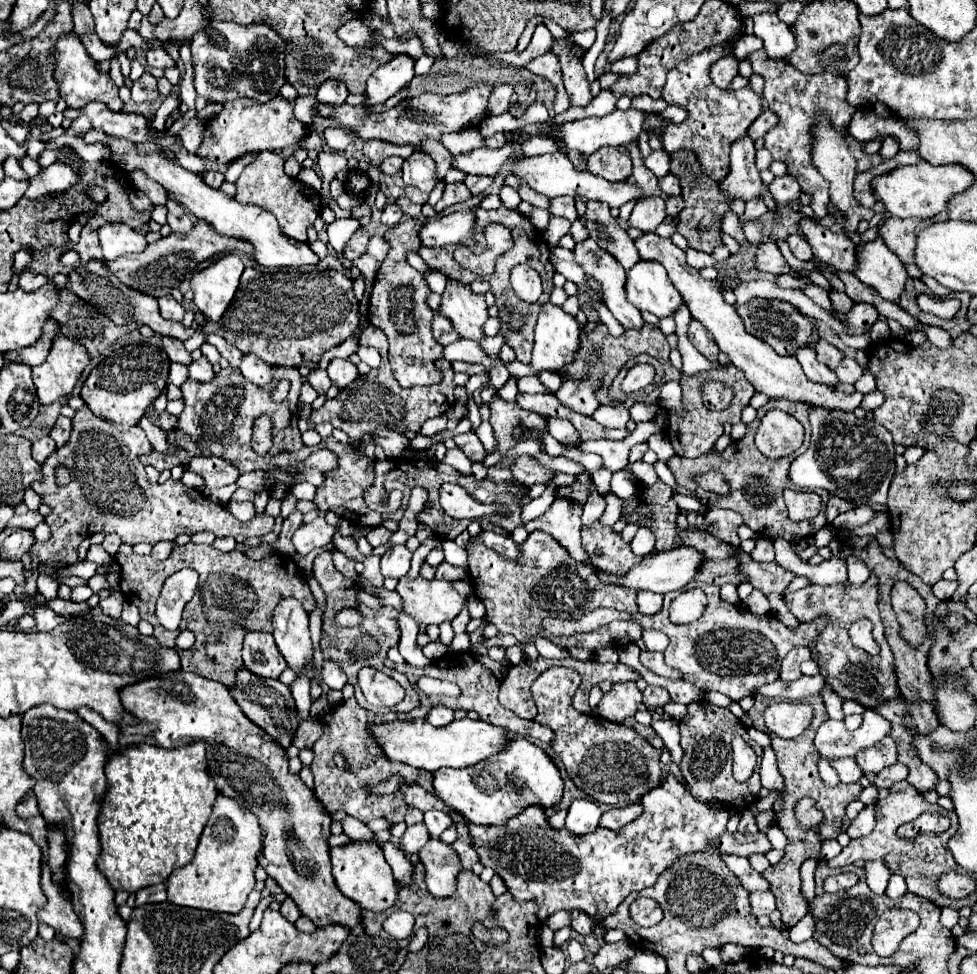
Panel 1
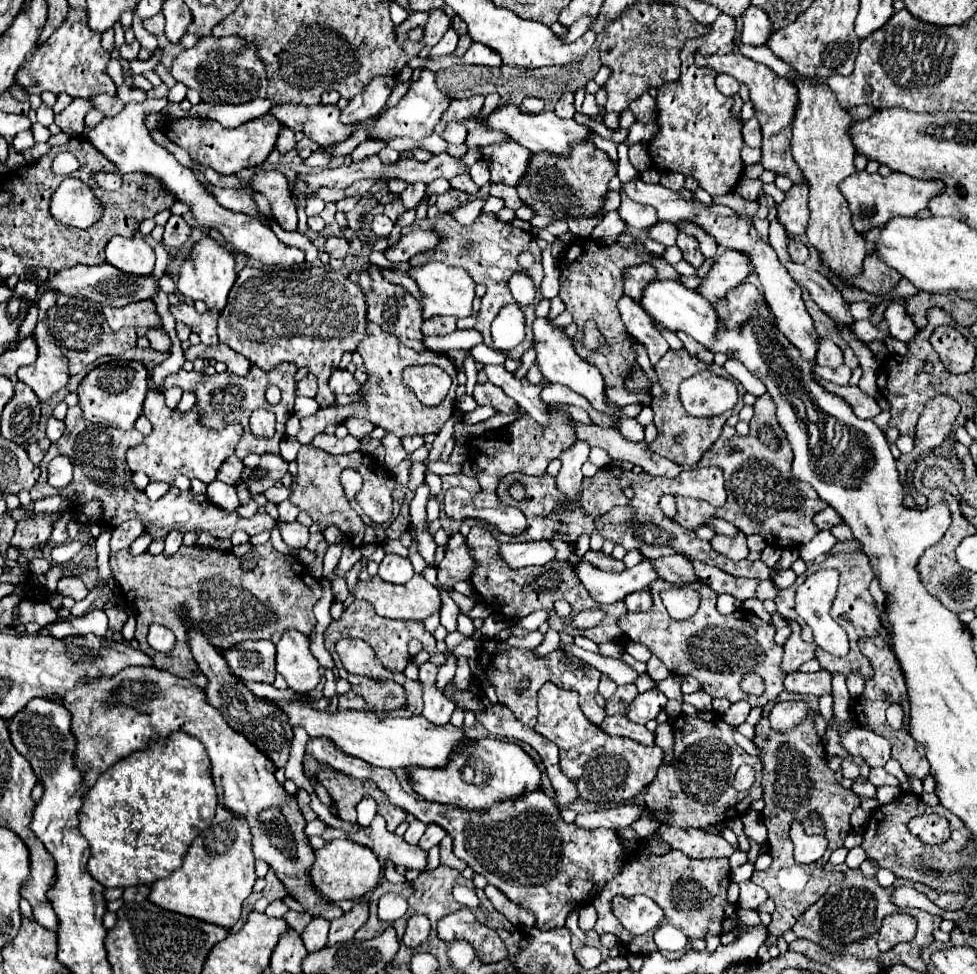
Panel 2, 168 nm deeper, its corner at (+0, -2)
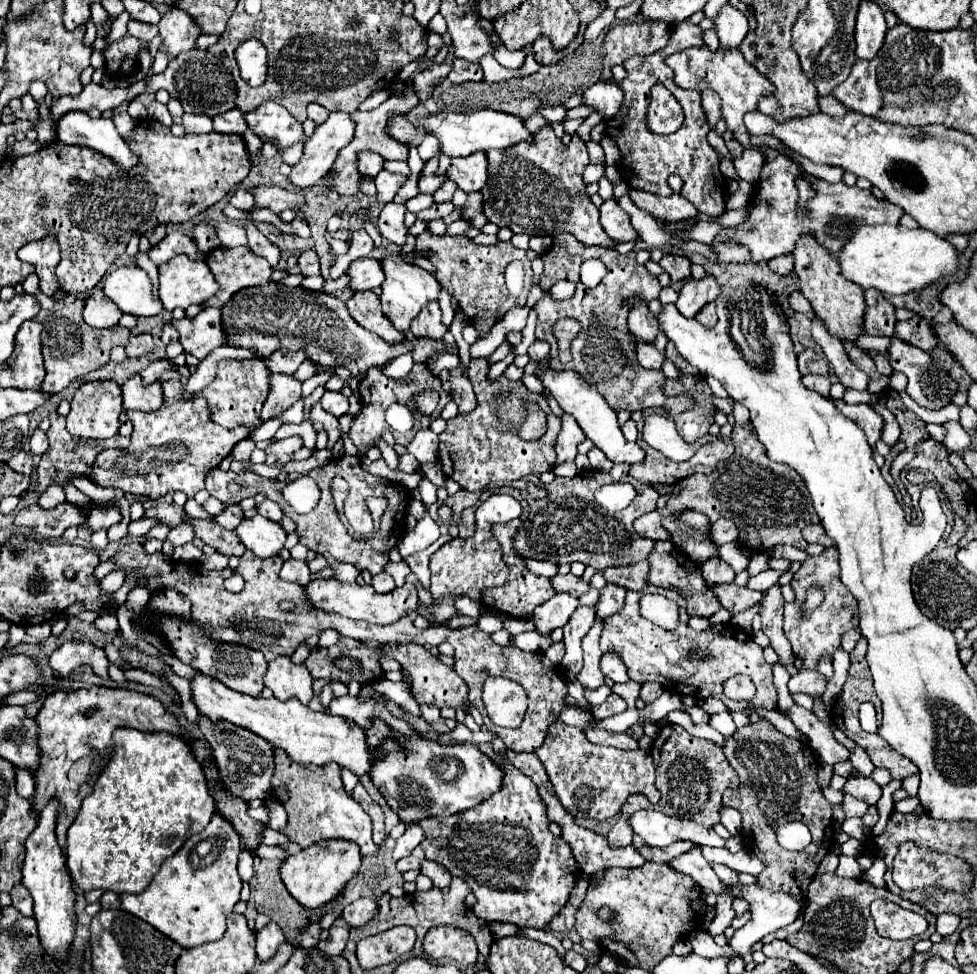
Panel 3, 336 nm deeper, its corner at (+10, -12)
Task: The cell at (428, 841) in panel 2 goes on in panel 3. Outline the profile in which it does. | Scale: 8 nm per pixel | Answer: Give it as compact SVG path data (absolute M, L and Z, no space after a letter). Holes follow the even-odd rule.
M418 846L418 848L414 848L414 852L412 852L410 856L398 860L398 862L396 862L396 868L398 868L400 872L406 872L406 870L420 870L422 862L424 862L424 852L422 852L422 848Z

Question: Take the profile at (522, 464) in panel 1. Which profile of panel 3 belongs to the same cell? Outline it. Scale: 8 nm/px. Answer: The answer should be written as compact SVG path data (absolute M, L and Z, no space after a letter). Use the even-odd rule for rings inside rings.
M472 358L470 360L468 378L470 378L472 388L474 388L474 392L478 396L478 408L472 410L470 414L458 414L458 416L450 418L446 430L440 434L440 444L438 444L438 462L442 466L444 476L456 480L468 492L480 492L480 490L484 490L488 486L494 486L494 484L508 484L508 482L520 480L520 478L524 478L528 474L540 476L542 472L552 470L554 460L556 460L554 444L556 444L556 436L560 432L560 418L548 408L548 400L538 392L528 392L528 388L522 384L522 380L508 380L504 374L498 376L496 380L488 380L488 370L490 370L490 364L488 364L486 358ZM503 392L511 392L511 396L501 398L500 394ZM526 399L536 402L546 412L546 418L548 418L548 430L536 442L524 442L514 433L523 424L526 415L524 410L524 401Z

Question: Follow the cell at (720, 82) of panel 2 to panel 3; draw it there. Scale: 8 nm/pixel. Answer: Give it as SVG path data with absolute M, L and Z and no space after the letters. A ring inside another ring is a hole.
M704 90L702 94L702 108L704 108L704 114L706 114L706 120L710 124L710 130L716 126L716 122L720 120L720 96L716 92L710 92L710 90Z

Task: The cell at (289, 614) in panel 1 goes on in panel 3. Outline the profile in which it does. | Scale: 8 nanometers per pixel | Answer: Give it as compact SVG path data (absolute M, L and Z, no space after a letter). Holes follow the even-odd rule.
M280 656L268 664L264 684L274 692L278 700L298 698L302 704L308 704L312 698L312 676L300 664L294 664L288 656Z

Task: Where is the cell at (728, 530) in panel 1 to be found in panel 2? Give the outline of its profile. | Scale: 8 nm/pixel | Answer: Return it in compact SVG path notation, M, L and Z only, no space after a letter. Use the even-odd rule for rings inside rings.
M738 532L734 536L714 536L710 540L712 548L718 550L720 554L724 554L726 558L738 562L742 558L748 556L748 546L746 546L746 534Z

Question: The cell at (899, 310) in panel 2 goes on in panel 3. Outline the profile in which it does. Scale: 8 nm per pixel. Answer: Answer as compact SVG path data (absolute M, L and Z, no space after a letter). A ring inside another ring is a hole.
M892 336L892 346L888 348L888 352L890 352L890 366L908 376L908 390L906 392L916 404L920 404L928 410L940 410L942 406L952 402L952 396L958 392L958 384L950 378L948 372L944 372L942 368L936 366L936 362L930 358L928 352L922 352L920 348L912 348L910 344L904 344L902 340L898 340L894 336ZM924 390L932 390L934 396L930 396L930 394L926 396Z

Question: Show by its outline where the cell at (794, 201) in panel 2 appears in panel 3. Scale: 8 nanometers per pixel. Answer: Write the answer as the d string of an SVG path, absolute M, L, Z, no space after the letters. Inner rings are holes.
M766 148L764 166L760 172L760 180L754 184L754 192L750 194L746 220L738 226L724 228L716 234L716 240L732 240L734 244L742 244L750 250L754 264L768 262L782 254L792 254L794 244L800 236L812 234L830 254L838 256L842 244L864 224L892 224L896 226L900 216L904 214L902 208L884 200L876 200L870 190L860 190L858 186L846 186L844 182L830 184L822 178L808 176L806 172L796 172L796 162L782 156L780 152ZM796 174L806 178L810 186L816 190L814 198L810 198L804 210L798 212L798 188Z

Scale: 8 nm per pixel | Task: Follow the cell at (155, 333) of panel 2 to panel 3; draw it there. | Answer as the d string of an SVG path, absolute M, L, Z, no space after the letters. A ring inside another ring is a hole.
M138 334L138 336L130 336L130 340L126 342L124 350L128 354L128 358L138 358L148 354L154 348L154 340L150 334Z

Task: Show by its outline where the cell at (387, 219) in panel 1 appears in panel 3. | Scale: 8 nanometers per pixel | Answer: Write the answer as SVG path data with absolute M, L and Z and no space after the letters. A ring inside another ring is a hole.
M364 228L354 230L352 232L352 240L350 240L350 250L348 250L348 260L356 260L356 258L366 258L370 254L370 250L374 248L372 238L368 236L368 232Z

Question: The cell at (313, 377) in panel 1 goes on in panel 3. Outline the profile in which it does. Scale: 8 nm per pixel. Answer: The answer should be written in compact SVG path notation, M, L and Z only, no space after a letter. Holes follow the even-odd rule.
M270 374L270 392L266 406L262 408L262 422L270 418L282 418L284 410L288 410L302 392L302 382L298 382L294 376L284 374Z

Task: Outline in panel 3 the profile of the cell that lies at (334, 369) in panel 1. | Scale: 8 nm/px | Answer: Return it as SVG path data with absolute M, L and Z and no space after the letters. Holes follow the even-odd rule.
M326 390L320 404L322 404L322 408L326 412L334 414L336 418L340 418L340 416L344 416L348 412L348 398L344 394L340 394L340 392L328 392Z

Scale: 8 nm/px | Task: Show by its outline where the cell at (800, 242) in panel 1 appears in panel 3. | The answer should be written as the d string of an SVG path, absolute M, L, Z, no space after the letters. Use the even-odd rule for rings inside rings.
M786 254L786 256L778 256L774 260L768 262L768 268L780 276L788 276L792 274L794 270L794 256L792 254Z

